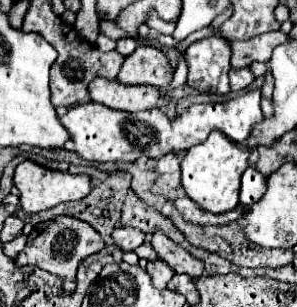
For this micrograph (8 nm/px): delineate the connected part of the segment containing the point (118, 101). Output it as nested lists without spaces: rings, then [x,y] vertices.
[[[93,79],[91,81],[91,101],[103,103],[105,107],[127,111],[127,113],[139,113],[147,111],[157,105],[161,99],[159,89],[147,87],[147,85],[123,85],[119,81],[109,79]]]

